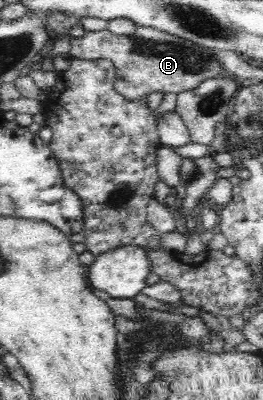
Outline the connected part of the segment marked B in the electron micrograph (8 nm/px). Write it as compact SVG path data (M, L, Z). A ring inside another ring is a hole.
M138 26L127 36L115 35L107 28L88 31L83 37L70 36L69 45L70 57L87 61L111 61L116 69L115 89L131 100L148 97L153 92L178 94L191 91L210 79L235 78L226 73L223 64L217 60L217 54L208 47L148 27Z

